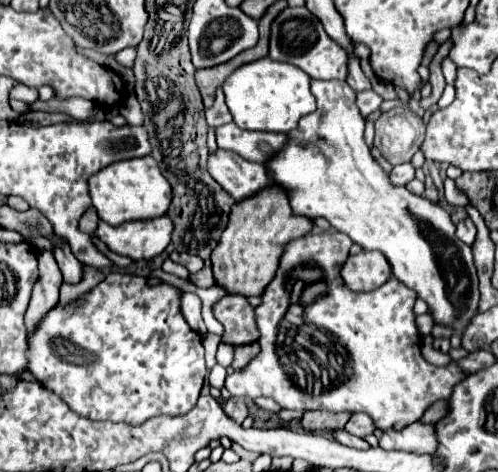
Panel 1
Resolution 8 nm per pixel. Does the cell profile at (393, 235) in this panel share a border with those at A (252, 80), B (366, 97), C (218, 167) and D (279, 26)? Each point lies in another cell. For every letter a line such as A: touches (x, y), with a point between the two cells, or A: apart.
A: touches (309, 113)
B: touches (358, 107)
C: touches (268, 173)
D: touches (328, 80)

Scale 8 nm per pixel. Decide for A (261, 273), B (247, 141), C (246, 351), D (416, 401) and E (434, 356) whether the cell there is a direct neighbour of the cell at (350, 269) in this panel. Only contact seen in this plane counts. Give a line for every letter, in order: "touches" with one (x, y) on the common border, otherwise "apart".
A: apart
B: apart
C: apart
D: touches (351, 288)
E: apart

